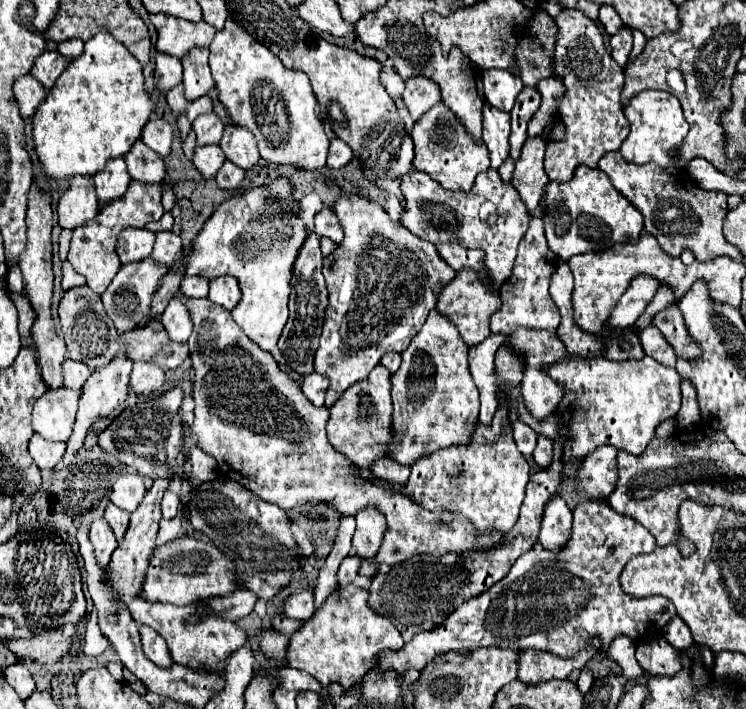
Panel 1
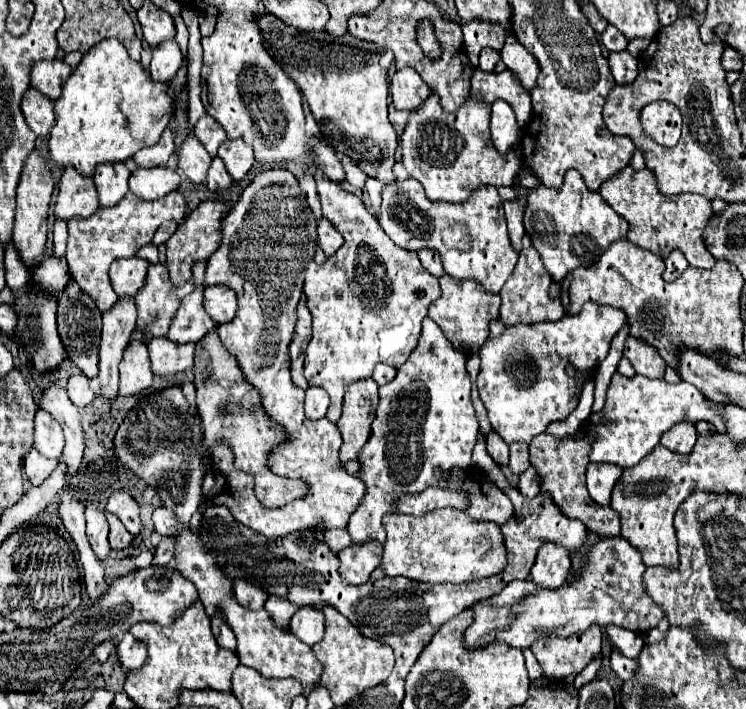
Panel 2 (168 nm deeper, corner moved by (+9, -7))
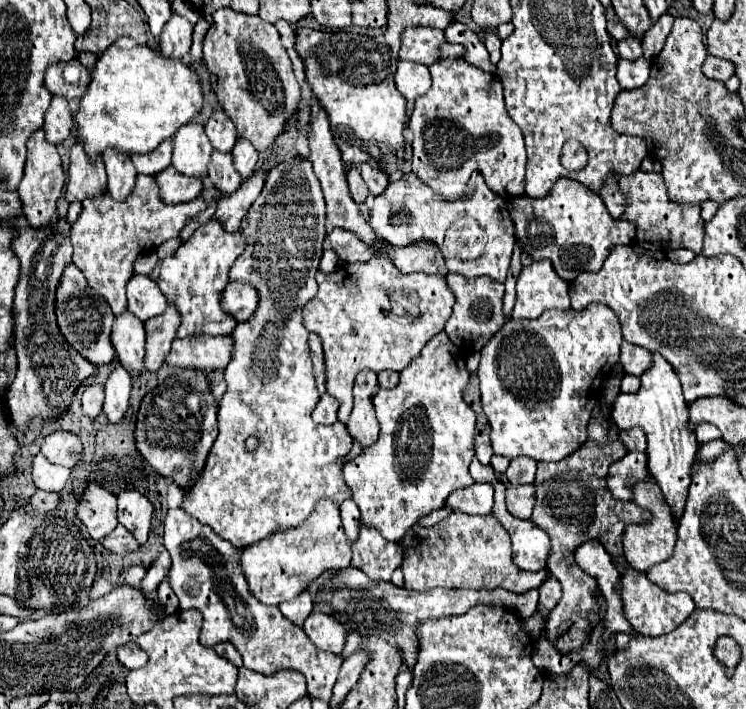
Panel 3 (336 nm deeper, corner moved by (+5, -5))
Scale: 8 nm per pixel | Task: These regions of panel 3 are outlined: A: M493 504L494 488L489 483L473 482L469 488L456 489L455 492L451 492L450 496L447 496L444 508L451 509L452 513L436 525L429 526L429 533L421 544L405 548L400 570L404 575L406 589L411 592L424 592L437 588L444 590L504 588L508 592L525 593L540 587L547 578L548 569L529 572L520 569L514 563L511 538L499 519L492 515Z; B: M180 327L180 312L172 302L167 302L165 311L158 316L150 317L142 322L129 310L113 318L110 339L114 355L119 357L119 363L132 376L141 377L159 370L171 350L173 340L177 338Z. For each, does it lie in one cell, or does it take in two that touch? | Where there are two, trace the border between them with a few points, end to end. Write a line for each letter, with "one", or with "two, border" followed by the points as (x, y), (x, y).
A: two, border (452, 510), (456, 509), (476, 515), (491, 514)
B: two, border (144, 322), (145, 354), (143, 357), (143, 367), (147, 372)

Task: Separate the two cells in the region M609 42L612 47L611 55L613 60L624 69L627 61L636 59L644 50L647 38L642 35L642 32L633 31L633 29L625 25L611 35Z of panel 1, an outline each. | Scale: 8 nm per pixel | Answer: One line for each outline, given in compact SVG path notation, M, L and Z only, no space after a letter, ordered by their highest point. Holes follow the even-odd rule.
M627 25L617 29L617 32L611 35L609 42L612 47L611 55L613 60L624 69L632 51L633 29L630 29Z
M633 31L633 46L628 61L636 59L636 57L641 54L642 50L644 50L646 44L647 38L642 35L642 32Z

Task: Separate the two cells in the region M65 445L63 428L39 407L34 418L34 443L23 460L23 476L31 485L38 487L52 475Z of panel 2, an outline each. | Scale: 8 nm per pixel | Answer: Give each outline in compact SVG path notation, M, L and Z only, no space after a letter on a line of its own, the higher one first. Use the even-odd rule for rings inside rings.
M40 407L34 418L34 443L32 448L49 459L60 460L66 439L63 428L56 423L48 411Z
M35 448L24 455L23 460L23 476L25 476L31 485L38 487L46 481L58 466L58 460L49 459L40 455Z

